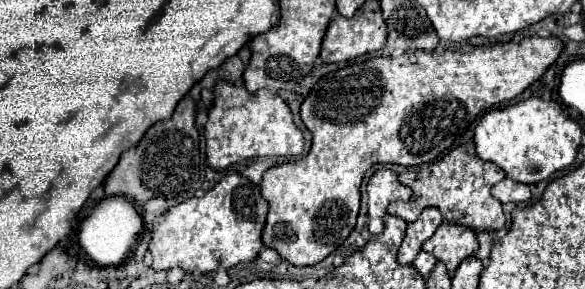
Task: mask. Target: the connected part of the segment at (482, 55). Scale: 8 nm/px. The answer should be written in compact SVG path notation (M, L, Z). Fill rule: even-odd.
M525 37L521 43L499 43L499 45L493 45L493 47L475 47L471 53L451 53L451 51L443 51L443 53L429 53L429 51L413 51L409 55L401 55L401 57L371 57L363 63L353 63L349 67L343 67L335 73L329 73L325 77L321 77L311 93L307 95L307 99L303 101L301 105L301 119L305 123L305 127L311 131L313 135L313 147L309 151L307 157L299 159L299 161L293 161L293 163L281 163L273 169L267 169L265 175L263 175L263 181L261 181L261 195L267 199L269 203L269 215L267 215L267 223L265 223L265 229L263 229L263 243L267 247L273 247L279 251L279 255L283 259L287 259L291 265L297 265L297 267L305 267L305 265L317 265L319 261L323 261L329 253L333 253L347 237L349 233L353 231L355 227L355 221L357 221L357 213L359 213L359 201L361 201L361 193L359 193L359 187L361 187L361 181L363 181L363 175L369 167L377 165L377 163L397 163L397 165L423 165L423 163L431 163L435 161L441 153L445 153L447 149L453 147L453 143L457 141L459 135L463 135L477 119L479 115L483 115L485 111L489 111L491 107L499 105L499 103L505 103L505 101L511 101L515 99L517 95L521 95L531 83L535 83L545 71L547 67L559 57L559 37Z

